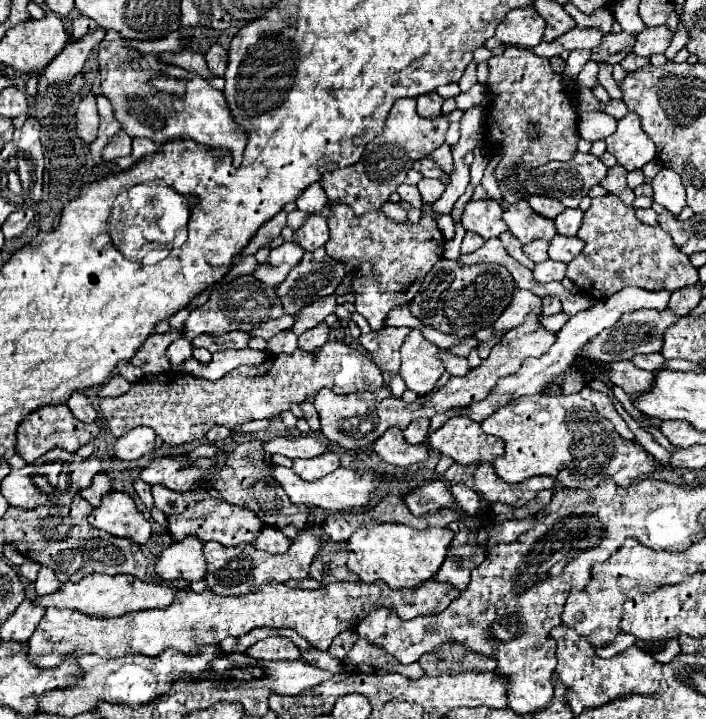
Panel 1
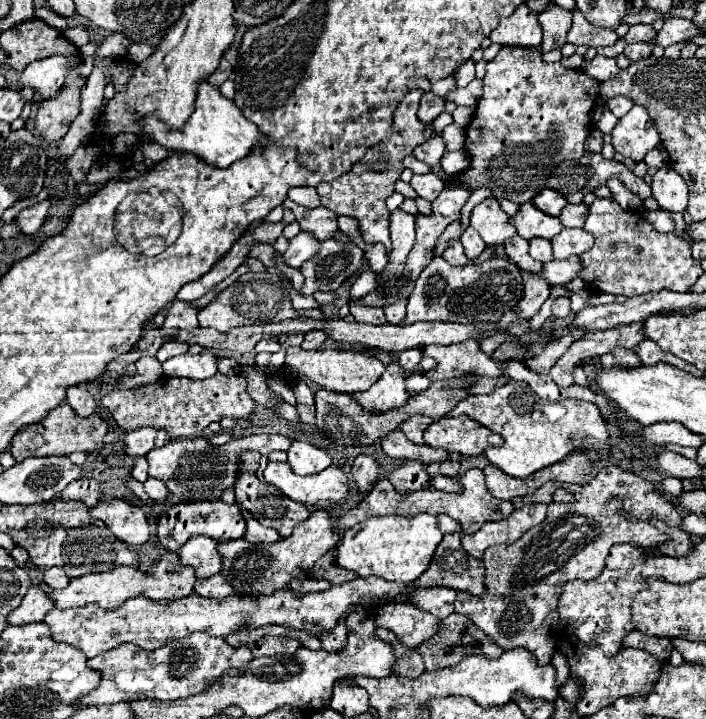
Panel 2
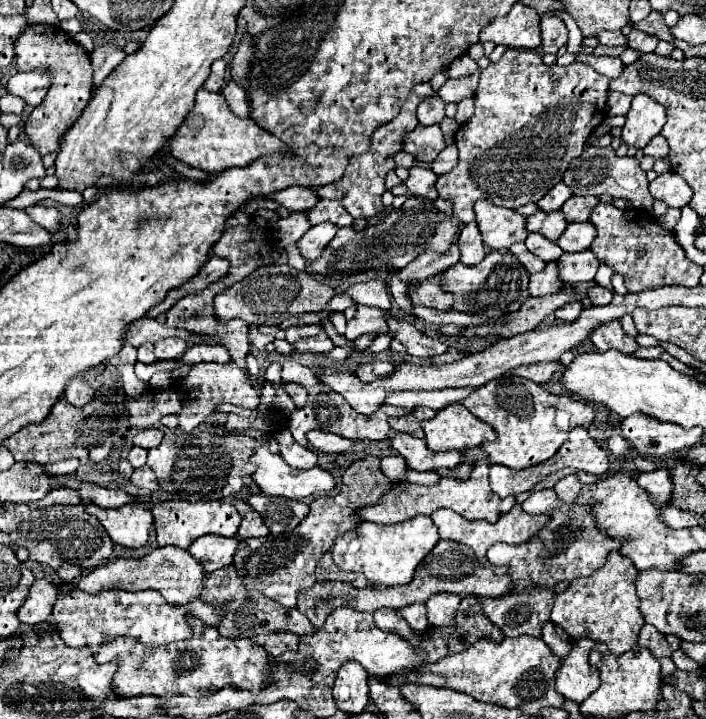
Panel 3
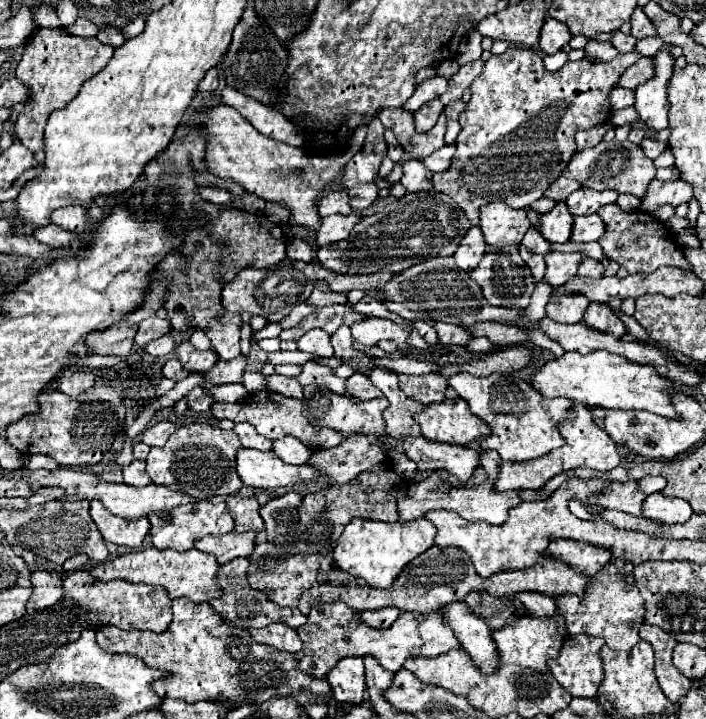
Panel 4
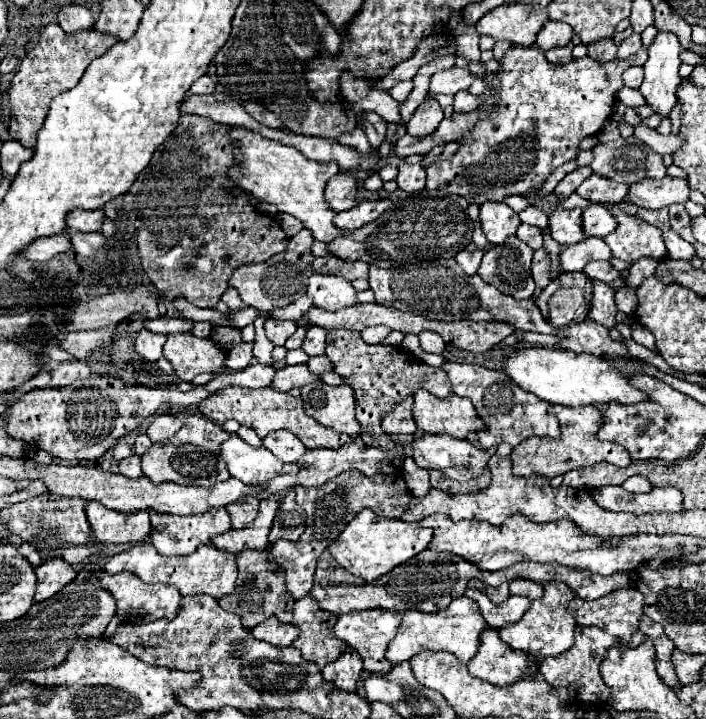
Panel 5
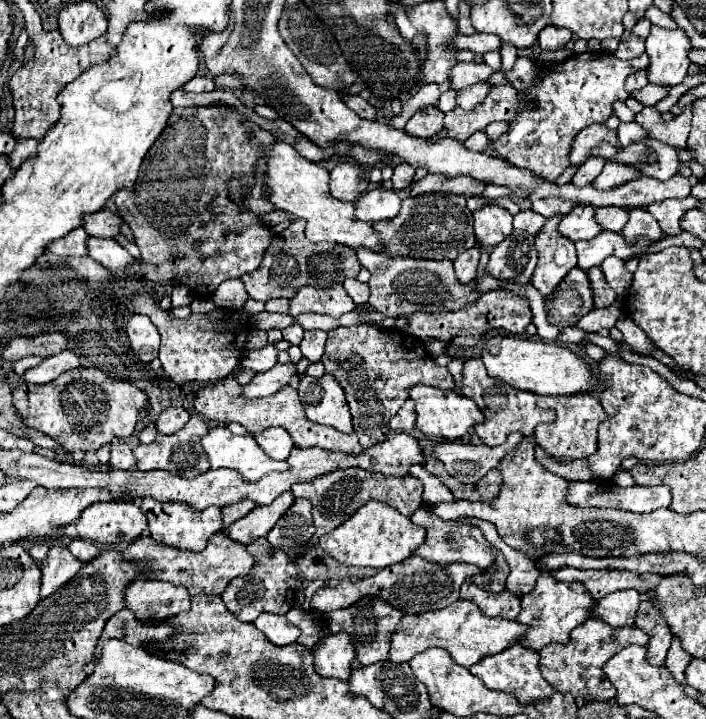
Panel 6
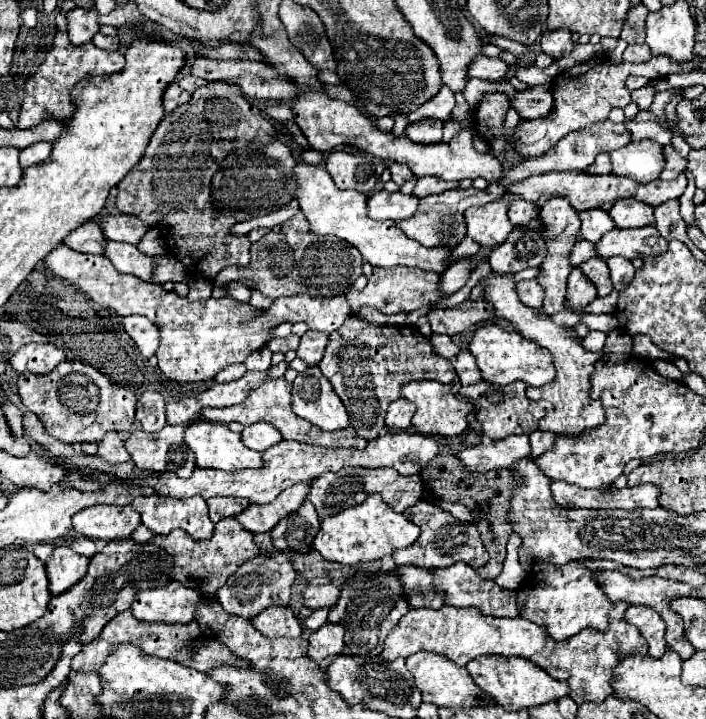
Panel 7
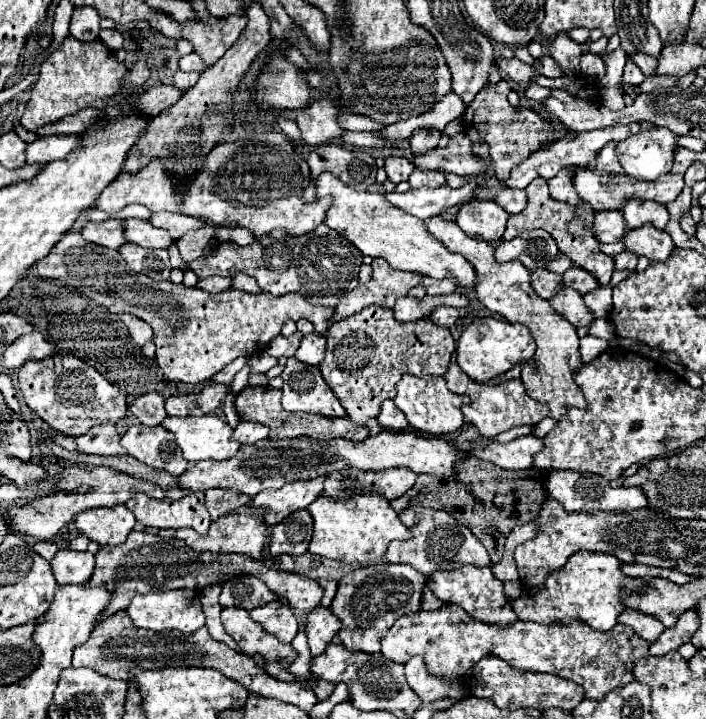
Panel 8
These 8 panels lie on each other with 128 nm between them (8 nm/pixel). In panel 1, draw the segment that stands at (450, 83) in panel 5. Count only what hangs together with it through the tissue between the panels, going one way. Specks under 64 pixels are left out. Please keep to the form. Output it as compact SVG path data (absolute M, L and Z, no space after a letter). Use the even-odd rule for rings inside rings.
M414 98L396 100L386 118L382 140L370 142L356 164L346 166L342 170L326 172L322 176L320 184L328 200L348 204L354 212L358 212L358 216L370 210L380 210L382 204L388 202L390 194L396 192L396 188L406 180L406 174L412 168L412 164L420 158L430 156L434 148L444 144L444 134L448 127L449 120L443 114L433 120L418 116Z

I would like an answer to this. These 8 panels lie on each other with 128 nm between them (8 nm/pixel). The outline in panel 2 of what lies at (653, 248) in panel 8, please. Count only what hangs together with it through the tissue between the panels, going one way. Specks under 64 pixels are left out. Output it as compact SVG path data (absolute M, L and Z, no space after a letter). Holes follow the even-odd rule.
M530 274L524 284L522 300L516 304L518 316L524 320L530 320L540 310L540 306L548 296L550 296L550 284L544 282L538 274Z

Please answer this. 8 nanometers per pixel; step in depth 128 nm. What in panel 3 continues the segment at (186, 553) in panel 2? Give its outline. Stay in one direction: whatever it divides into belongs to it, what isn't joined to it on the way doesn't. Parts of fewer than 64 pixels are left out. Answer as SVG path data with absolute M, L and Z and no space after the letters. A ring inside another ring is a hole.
M202 536L192 542L188 552L202 564L204 572L210 574L218 568L226 568L232 564L234 552L238 548L236 538L224 538L224 536Z

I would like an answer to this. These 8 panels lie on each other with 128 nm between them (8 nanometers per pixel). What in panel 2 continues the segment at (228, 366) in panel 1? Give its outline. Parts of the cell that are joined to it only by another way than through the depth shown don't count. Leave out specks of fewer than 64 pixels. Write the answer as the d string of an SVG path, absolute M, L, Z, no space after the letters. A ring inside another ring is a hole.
M204 350L198 356L192 356L190 352L182 356L174 356L162 364L164 374L168 376L182 376L182 378L210 378L218 372L218 354Z

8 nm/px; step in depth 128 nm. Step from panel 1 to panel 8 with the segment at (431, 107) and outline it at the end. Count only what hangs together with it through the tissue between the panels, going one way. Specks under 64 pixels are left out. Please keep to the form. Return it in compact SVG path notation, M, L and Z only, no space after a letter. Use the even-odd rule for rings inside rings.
M422 128L410 136L410 148L412 148L412 152L422 154L422 152L434 150L438 146L438 140L440 140L440 130Z

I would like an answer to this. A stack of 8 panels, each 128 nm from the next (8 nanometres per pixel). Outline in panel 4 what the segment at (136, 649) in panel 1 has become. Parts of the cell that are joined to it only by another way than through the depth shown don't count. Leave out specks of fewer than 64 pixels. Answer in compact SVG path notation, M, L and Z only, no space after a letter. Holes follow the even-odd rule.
M76 570L62 582L64 586L64 600L70 600L78 610L84 610L86 616L78 616L70 628L68 642L78 640L84 628L98 630L106 624L116 626L120 630L150 630L150 632L166 632L172 622L172 600L168 598L166 590L146 586L146 584L132 584L124 580L110 580L110 582L94 582L88 570ZM462 602L446 604L438 612L446 616L446 622L454 628L458 640L462 640L462 648L472 656L474 664L484 674L494 672L498 668L498 652L486 620L474 616Z

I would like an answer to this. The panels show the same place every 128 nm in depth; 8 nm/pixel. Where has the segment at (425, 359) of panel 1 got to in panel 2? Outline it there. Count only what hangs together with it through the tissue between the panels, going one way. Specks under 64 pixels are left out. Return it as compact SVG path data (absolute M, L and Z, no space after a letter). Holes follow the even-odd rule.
M420 348L404 350L404 352L400 352L400 356L398 356L398 364L404 368L406 376L424 374L424 372L426 372L426 370L420 366L420 360L422 360L422 350L420 350Z

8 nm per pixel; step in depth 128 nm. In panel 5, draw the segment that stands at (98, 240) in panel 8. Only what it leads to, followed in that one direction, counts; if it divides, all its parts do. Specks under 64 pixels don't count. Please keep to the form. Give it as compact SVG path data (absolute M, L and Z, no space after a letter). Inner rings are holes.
M46 236L42 240L34 240L34 244L30 244L30 248L26 248L26 252L22 252L24 258L28 260L36 260L36 262L46 262L56 254L62 254L70 248L70 238L68 236Z

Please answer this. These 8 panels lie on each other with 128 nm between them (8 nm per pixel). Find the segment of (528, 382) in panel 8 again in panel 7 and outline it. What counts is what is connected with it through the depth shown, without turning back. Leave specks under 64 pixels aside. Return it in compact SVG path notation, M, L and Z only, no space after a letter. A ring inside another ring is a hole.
M490 274L488 278L482 280L486 284L484 290L484 298L488 302L494 304L496 314L500 318L506 318L516 332L520 332L522 336L538 342L542 348L546 348L552 356L554 356L554 364L556 364L556 380L552 384L546 384L542 388L528 388L528 396L532 400L548 400L554 404L554 410L548 412L540 424L538 430L546 430L552 432L556 436L578 436L587 429L595 428L605 422L605 412L602 404L598 400L592 400L590 396L590 374L594 372L594 362L598 360L598 356L602 356L600 352L588 352L584 350L574 336L570 336L570 328L566 326L558 326L552 324L552 320L544 314L544 312L536 312L532 308L526 308L520 300L518 294L514 290L514 280L512 274Z

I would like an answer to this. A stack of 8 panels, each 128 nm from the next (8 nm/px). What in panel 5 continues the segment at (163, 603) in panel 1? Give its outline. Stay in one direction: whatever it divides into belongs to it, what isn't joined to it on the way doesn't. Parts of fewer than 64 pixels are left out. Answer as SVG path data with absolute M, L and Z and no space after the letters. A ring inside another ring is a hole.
M136 544L126 552L120 552L112 556L104 564L106 574L118 574L118 572L132 572L144 582L162 582L162 584L172 584L178 588L182 596L188 594L208 594L214 596L216 600L234 592L234 582L236 582L236 556L230 552L216 550L212 544L202 544L194 554L190 556L160 556L152 544Z

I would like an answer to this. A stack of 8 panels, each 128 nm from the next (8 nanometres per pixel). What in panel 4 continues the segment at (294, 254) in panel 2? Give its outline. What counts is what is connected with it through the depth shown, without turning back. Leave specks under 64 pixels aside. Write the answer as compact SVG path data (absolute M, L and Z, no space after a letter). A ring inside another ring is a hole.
M348 214L348 216L326 216L322 218L320 228L316 230L316 248L320 246L328 246L334 244L338 240L346 240L346 236L350 234L352 226L360 220L360 214Z

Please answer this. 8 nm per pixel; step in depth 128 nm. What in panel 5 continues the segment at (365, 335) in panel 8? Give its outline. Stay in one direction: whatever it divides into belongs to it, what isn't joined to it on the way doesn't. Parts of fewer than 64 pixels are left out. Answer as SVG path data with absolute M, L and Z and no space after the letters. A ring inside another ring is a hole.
M332 330L326 338L326 356L334 362L334 372L346 378L356 394L356 418L362 424L362 440L368 446L382 446L394 450L396 444L380 428L382 416L386 416L398 402L406 396L414 396L416 390L424 388L438 398L450 396L450 380L442 368L432 368L402 348L394 346L368 346L362 342L358 332L352 330Z

